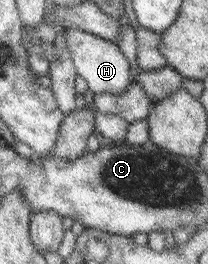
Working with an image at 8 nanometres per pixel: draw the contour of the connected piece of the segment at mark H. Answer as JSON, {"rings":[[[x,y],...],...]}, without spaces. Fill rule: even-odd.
{"rings":[[[63,29],[65,34],[65,44],[71,56],[71,62],[76,76],[85,81],[89,92],[95,94],[122,94],[126,87],[131,84],[132,78],[129,74],[129,64],[127,59],[119,51],[119,46],[103,40],[95,35],[87,34],[79,29]]]}

